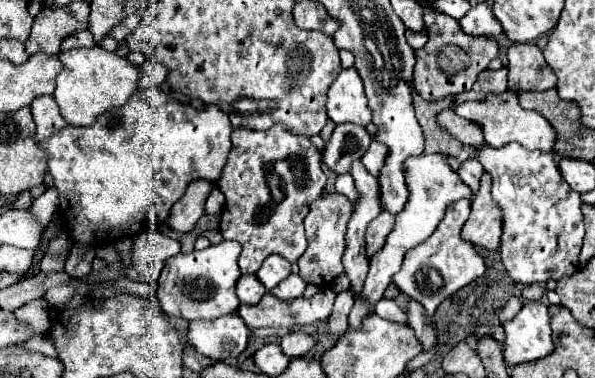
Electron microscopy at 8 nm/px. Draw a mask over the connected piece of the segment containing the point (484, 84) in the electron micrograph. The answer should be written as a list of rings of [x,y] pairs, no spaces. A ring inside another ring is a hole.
[[[507,68],[485,70],[485,72],[479,74],[475,86],[469,92],[455,98],[455,104],[469,102],[469,100],[485,100],[485,94],[489,94],[489,92],[499,94],[499,92],[505,92],[505,90],[507,90]]]

